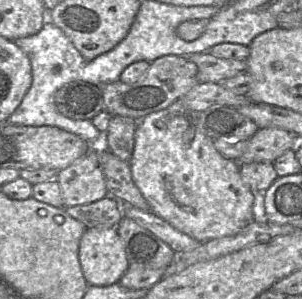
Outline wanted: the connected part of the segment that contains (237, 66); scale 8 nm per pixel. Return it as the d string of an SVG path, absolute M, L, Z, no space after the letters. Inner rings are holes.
M210 52L194 53L188 57L198 67L199 83L220 83L241 73L247 73L246 60L217 58Z

